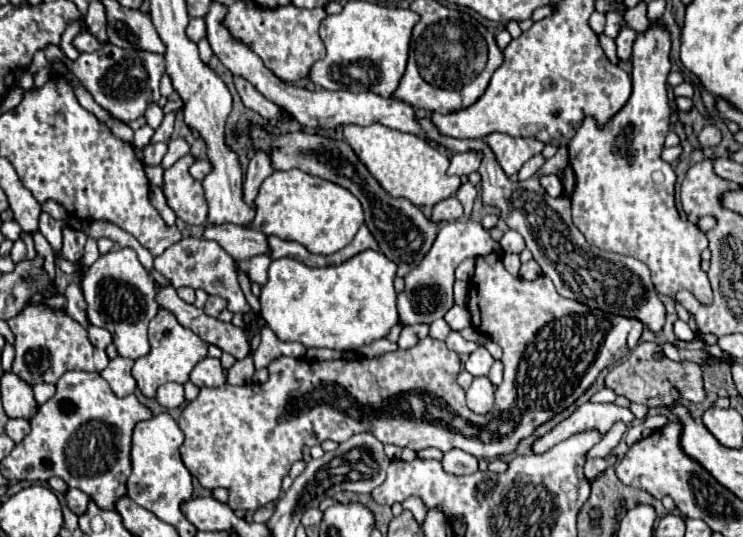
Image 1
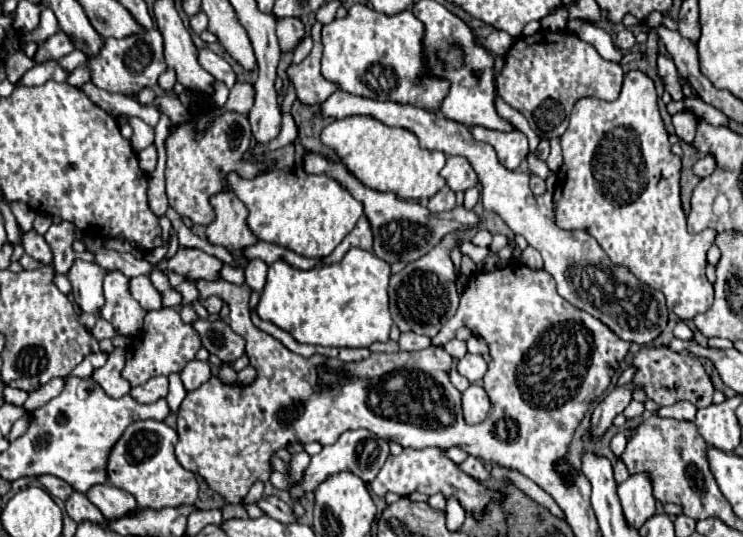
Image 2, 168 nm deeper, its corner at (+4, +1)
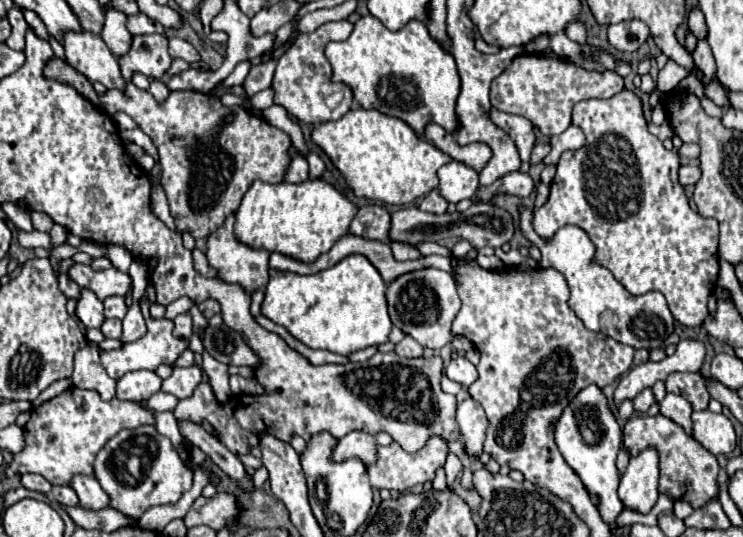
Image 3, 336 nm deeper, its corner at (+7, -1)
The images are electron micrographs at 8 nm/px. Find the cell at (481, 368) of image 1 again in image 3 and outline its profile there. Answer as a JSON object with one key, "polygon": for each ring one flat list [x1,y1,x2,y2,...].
{"polygon":[[460,356,460,358,454,358,454,360,448,364,446,376,448,376,450,380,456,380,456,382,460,382,462,386,468,388,468,386,478,378,478,372,476,372,476,366,474,366,468,358]]}

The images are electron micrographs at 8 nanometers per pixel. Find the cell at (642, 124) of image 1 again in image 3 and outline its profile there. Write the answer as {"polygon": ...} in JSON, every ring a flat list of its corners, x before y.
{"polygon":[[622,90,610,100,592,98,578,102,572,110,572,124,586,134,586,146,566,150,560,156,550,198,534,212,536,232,550,238,566,224,580,226,598,248,596,260,600,260,630,294,646,294,648,290,662,292,674,320,686,328,700,326,708,316,708,296,718,278,718,222,690,210,684,188,678,182,678,152,666,150,664,144,650,134,642,102,630,90]]}

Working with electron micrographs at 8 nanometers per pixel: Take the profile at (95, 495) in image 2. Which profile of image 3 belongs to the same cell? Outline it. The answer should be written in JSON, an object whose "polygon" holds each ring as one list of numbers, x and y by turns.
{"polygon":[[74,476,70,486,76,490,82,508,102,510,102,508,110,506,110,496,100,488,96,478,92,478,92,476]]}

